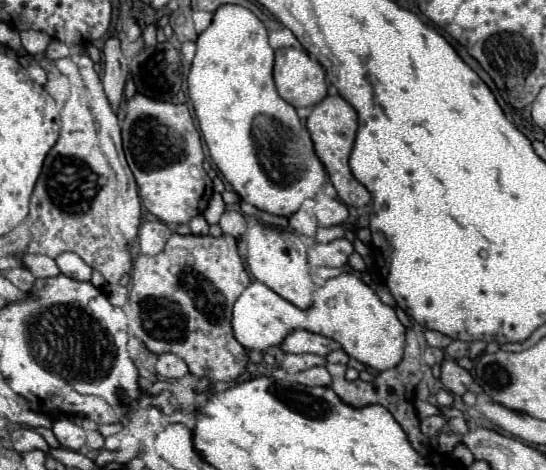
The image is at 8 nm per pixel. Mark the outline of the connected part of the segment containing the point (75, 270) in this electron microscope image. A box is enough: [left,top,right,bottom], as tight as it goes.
[56,252,92,280]

